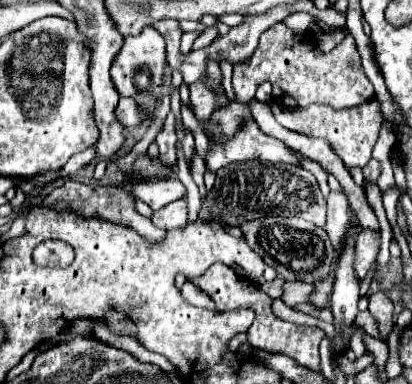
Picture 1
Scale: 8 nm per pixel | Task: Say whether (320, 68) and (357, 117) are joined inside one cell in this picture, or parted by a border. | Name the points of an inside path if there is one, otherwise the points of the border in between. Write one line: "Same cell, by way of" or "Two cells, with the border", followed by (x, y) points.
Two cells, with the border (274, 104), (282, 105), (289, 109), (304, 109), (312, 104), (325, 104), (333, 109), (341, 110), (361, 106), (369, 101), (369, 99), (375, 98)

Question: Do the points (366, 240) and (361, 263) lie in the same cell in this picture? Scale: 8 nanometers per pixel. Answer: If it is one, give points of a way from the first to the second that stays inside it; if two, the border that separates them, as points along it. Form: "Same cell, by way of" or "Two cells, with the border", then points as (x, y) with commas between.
Same cell, by way of (366, 252)

